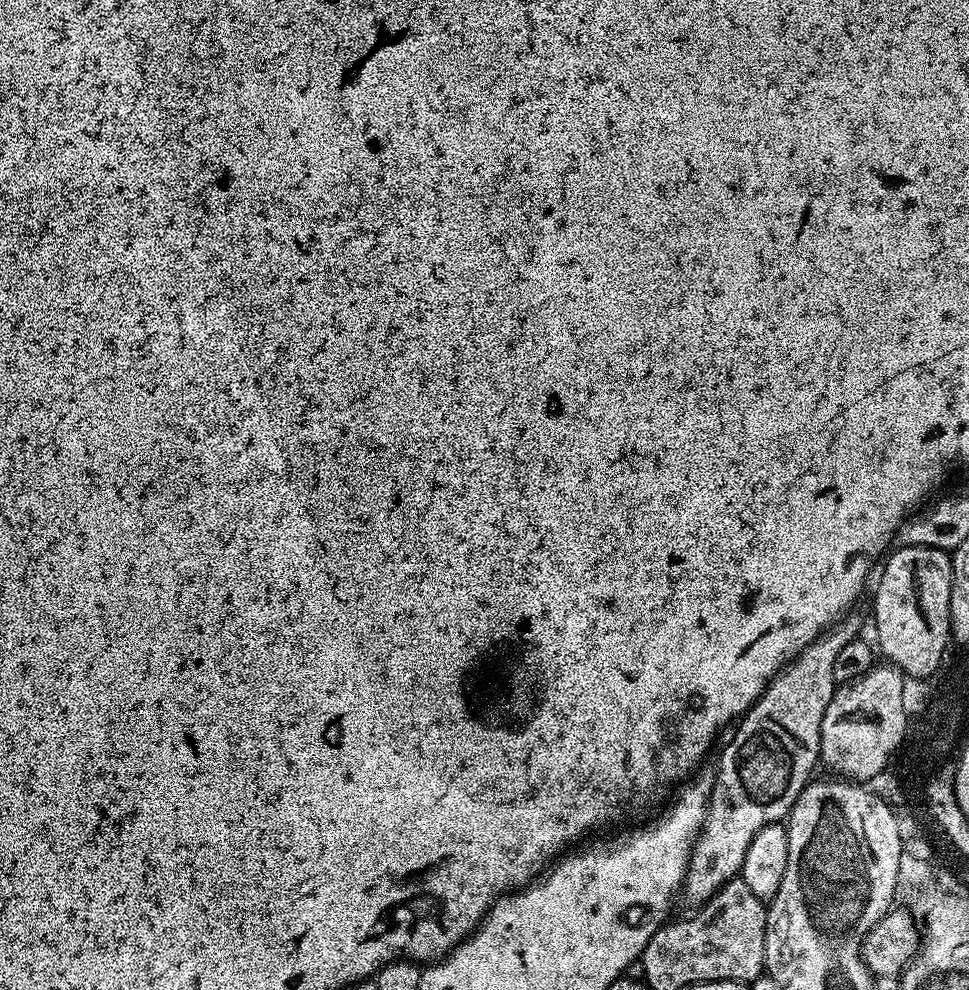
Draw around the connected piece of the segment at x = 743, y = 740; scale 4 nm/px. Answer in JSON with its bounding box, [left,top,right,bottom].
[682,614,861,906]

